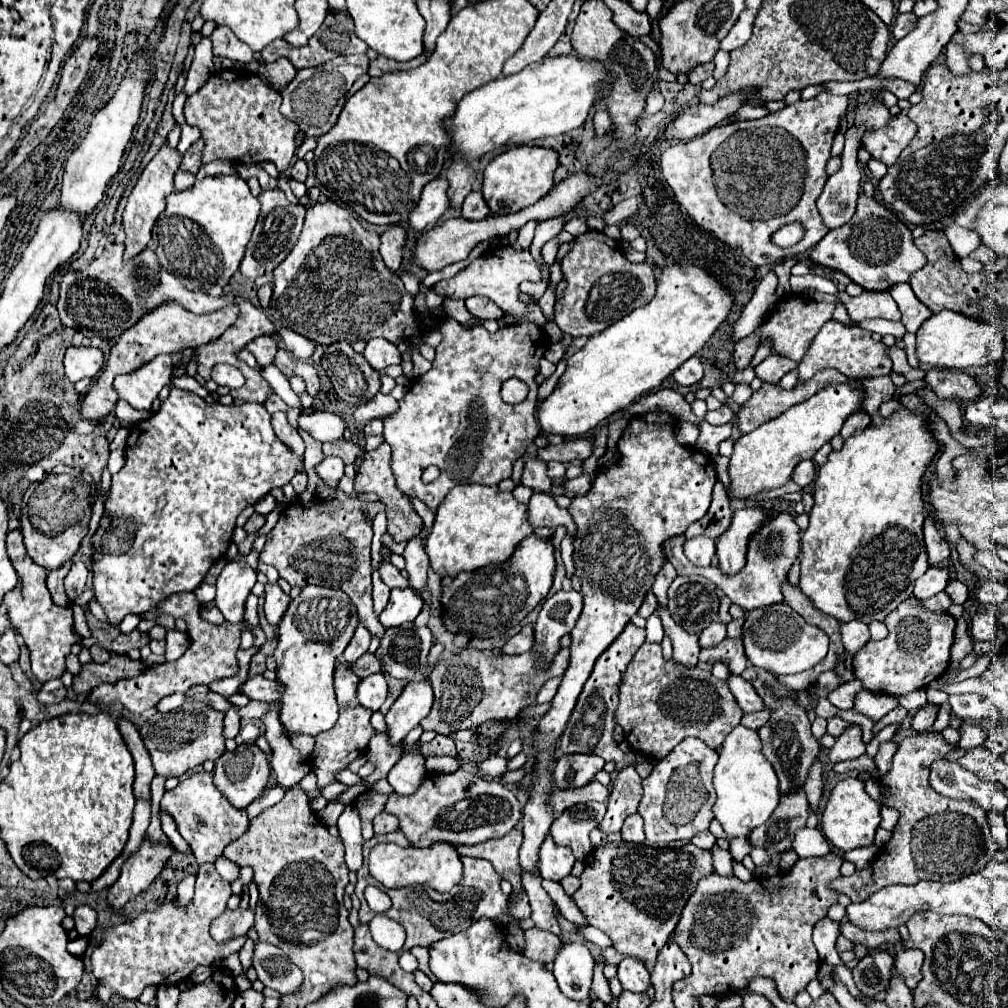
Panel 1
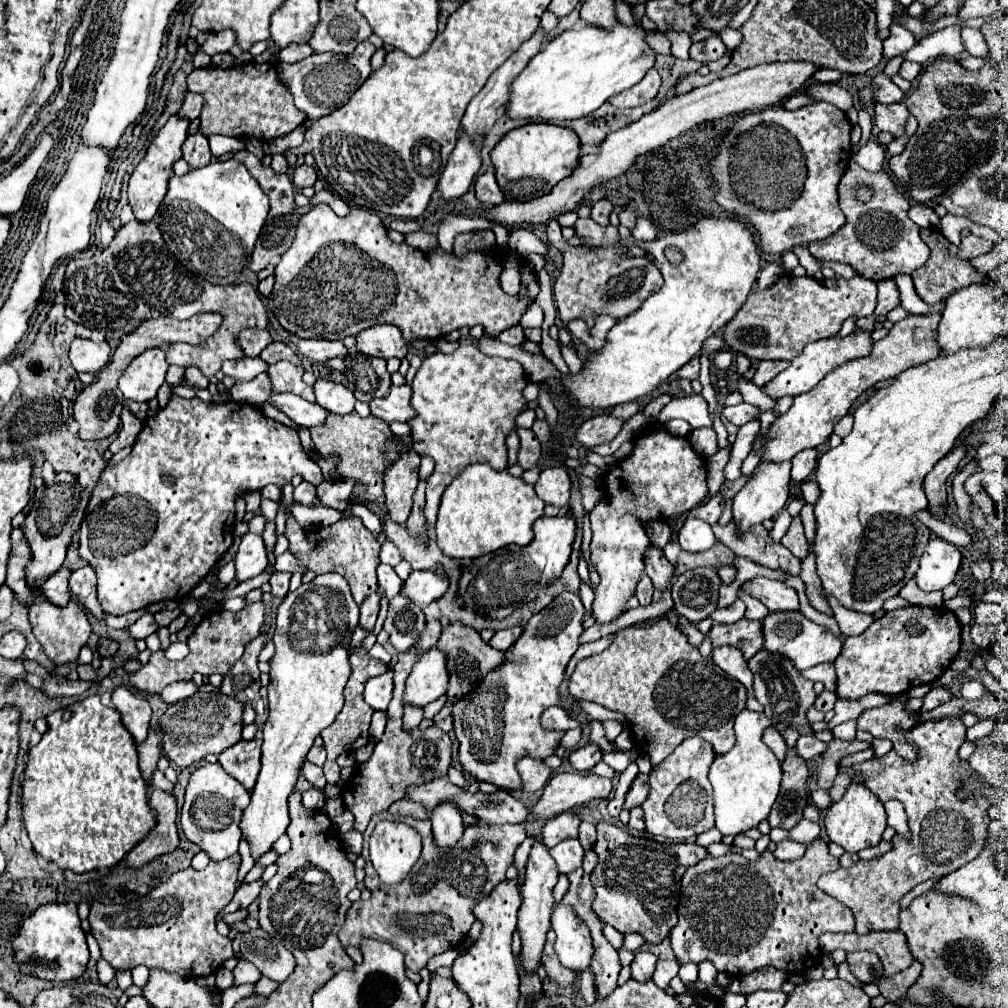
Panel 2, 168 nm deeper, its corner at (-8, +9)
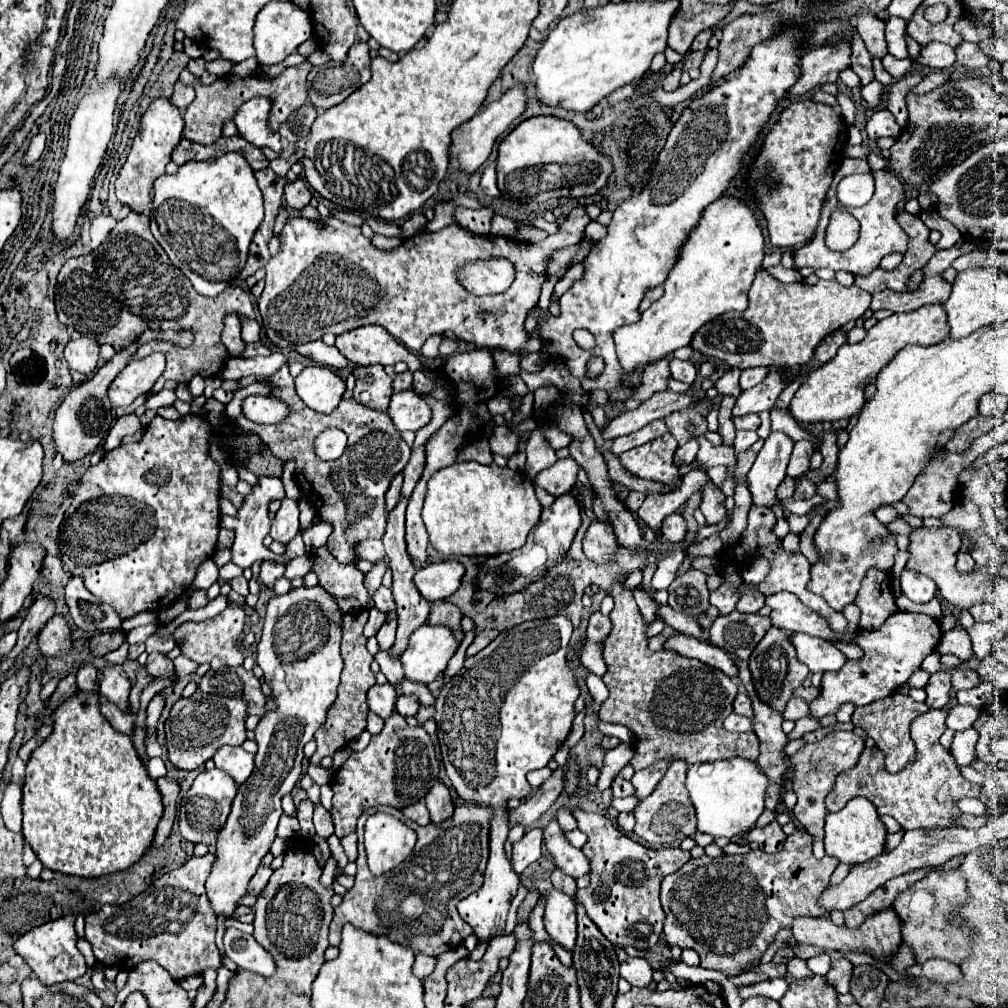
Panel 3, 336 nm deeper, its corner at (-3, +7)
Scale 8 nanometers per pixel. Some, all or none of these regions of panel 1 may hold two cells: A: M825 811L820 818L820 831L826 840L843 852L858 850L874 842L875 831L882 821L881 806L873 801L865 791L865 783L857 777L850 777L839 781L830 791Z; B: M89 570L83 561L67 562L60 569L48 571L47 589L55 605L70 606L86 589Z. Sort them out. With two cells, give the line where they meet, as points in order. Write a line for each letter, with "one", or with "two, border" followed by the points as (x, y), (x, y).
A: one
B: two, border (72, 563), (63, 579), (65, 594), (71, 601)

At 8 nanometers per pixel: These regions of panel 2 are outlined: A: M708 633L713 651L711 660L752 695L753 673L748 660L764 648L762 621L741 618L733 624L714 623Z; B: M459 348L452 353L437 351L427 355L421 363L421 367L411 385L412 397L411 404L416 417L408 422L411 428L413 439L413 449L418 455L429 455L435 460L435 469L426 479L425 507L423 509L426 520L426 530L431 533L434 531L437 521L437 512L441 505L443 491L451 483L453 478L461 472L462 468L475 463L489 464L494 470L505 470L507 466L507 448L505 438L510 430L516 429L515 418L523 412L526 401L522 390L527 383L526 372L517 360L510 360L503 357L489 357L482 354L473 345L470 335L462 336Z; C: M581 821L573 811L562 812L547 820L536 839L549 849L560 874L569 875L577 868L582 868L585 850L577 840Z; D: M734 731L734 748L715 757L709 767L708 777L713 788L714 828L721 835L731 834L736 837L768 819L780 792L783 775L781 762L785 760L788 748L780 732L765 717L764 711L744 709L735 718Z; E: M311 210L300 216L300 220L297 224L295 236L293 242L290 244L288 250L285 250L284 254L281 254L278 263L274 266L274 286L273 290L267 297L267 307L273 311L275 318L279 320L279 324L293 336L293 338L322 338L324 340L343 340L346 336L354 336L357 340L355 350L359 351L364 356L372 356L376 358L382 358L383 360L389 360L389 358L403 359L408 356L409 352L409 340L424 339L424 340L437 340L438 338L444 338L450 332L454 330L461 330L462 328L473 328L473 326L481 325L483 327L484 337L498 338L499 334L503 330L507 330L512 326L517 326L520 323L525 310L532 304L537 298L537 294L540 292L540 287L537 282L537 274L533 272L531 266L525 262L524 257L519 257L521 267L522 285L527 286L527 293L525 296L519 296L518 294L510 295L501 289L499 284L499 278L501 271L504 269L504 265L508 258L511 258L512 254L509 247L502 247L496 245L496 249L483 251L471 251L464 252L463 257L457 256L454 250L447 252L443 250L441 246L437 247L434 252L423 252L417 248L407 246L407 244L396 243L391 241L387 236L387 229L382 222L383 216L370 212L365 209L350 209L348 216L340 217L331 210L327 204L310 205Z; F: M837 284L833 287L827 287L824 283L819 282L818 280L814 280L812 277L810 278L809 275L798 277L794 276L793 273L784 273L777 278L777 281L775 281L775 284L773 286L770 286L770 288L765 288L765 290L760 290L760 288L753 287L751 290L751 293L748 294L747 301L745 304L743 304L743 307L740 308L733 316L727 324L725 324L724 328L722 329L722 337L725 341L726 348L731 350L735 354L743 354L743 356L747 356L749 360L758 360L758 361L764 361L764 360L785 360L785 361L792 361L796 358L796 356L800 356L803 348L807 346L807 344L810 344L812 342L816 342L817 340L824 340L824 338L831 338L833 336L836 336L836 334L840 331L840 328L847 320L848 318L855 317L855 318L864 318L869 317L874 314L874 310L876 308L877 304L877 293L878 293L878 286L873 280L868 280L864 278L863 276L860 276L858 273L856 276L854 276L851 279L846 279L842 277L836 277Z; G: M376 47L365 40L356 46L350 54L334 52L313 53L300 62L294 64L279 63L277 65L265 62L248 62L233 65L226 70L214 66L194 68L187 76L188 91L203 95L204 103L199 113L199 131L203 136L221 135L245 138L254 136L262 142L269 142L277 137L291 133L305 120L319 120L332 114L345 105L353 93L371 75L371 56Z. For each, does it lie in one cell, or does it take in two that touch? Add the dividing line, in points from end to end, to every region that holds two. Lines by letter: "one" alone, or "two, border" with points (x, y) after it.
A: two, border (714, 648), (725, 644), (732, 645), (742, 653), (742, 656), (747, 661)
B: one
C: two, border (577, 838), (562, 839), (549, 849)
D: two, border (771, 726), (768, 726), (763, 731), (760, 739), (780, 763)
E: two, border (354, 336), (367, 327), (375, 326), (378, 323), (388, 323), (394, 325), (408, 340)
F: one
G: two, border (276, 65), (278, 79), (291, 94), (293, 103), (308, 119)

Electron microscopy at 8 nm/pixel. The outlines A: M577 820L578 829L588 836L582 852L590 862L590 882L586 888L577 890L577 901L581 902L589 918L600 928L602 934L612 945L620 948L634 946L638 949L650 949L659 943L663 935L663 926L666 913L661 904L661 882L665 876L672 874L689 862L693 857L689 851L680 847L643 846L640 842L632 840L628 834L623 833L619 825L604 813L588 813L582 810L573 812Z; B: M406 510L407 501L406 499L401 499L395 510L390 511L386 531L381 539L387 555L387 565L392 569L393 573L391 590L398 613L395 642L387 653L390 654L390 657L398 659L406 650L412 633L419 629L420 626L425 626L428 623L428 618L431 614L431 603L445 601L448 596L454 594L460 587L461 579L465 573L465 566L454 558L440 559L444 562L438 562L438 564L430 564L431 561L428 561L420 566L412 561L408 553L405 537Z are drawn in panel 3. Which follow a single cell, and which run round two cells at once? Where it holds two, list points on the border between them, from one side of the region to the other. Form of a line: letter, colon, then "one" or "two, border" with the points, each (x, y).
A: one
B: two, border (419, 566), (412, 578), (413, 584), (420, 595), (430, 603)

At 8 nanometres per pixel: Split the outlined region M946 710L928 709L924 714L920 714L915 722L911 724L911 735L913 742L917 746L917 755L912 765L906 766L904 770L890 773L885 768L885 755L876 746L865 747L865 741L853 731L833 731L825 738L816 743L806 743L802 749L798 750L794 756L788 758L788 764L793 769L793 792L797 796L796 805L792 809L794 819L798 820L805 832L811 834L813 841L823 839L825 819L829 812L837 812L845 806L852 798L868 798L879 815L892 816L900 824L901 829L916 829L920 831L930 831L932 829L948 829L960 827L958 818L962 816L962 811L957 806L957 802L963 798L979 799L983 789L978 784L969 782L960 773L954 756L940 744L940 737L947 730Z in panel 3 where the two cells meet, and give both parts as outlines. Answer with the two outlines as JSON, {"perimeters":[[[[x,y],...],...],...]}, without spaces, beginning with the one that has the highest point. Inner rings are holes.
{"perimeters":[[[[928,709],[912,722],[911,735],[917,746],[917,755],[915,762],[902,771],[890,773],[885,768],[882,750],[876,746],[865,747],[856,764],[836,776],[835,784],[825,798],[827,810],[837,812],[850,799],[864,797],[874,804],[879,815],[892,816],[897,820],[901,829],[930,831],[960,827],[958,818],[963,813],[957,802],[966,797],[979,799],[983,788],[964,778],[954,756],[940,744],[940,737],[947,730],[948,713],[943,709]]],[[[833,731],[816,743],[806,743],[794,756],[788,758],[788,764],[793,769],[793,792],[797,796],[796,805],[792,809],[794,819],[798,820],[805,832],[811,834],[813,841],[823,839],[825,819],[829,811],[825,806],[825,798],[832,790],[838,774],[859,760],[860,753],[865,748],[865,741],[853,731]]]]}

